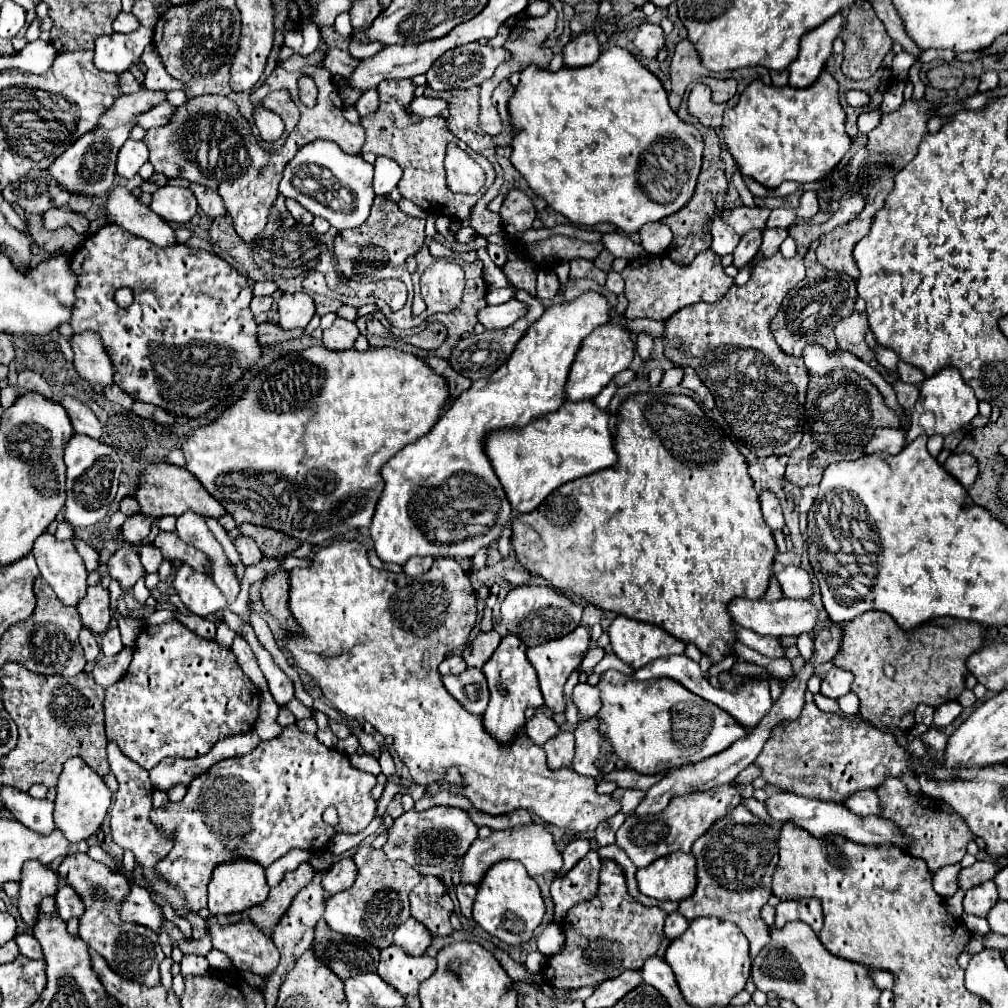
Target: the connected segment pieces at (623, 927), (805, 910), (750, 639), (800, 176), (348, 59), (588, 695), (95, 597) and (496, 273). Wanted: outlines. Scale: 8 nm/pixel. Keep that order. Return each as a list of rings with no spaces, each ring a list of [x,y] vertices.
[[[603,859],[599,875],[599,891],[591,901],[583,901],[569,909],[563,929],[567,935],[565,949],[553,955],[543,973],[545,981],[557,989],[581,989],[599,985],[601,981],[621,975],[625,969],[641,969],[645,957],[657,953],[664,937],[667,913],[661,907],[643,907],[637,903],[625,885],[621,867],[615,861]]]
[[[797,899],[779,903],[775,915],[775,927],[783,927],[789,921],[803,921],[811,925],[813,931],[819,931],[823,925],[821,903],[817,899]]]
[[[741,627],[741,629],[743,629],[743,635],[737,635],[739,643],[755,649],[757,653],[761,653],[765,657],[783,657],[785,655],[777,637],[759,635],[759,633],[755,633],[751,629],[745,629],[745,627]]]
[[[827,69],[805,89],[753,81],[741,93],[739,103],[725,111],[721,133],[741,173],[769,189],[783,181],[819,181],[841,163],[851,147],[851,137],[845,131],[845,111],[839,103],[839,85]]]
[[[337,47],[329,49],[329,57],[325,57],[325,67],[331,71],[331,75],[339,73],[341,77],[349,77],[359,63],[359,59],[351,57],[347,51],[341,51]]]
[[[579,683],[573,689],[573,705],[579,711],[581,719],[591,719],[597,715],[597,711],[601,709],[601,699],[599,699],[599,691],[593,685],[587,683]]]
[[[101,583],[87,587],[87,595],[83,601],[79,601],[77,611],[87,629],[91,629],[93,633],[105,633],[111,621],[109,591]]]
[[[487,249],[478,250],[478,256],[484,265],[484,279],[491,288],[513,287],[504,275],[502,268],[497,267],[490,259]]]

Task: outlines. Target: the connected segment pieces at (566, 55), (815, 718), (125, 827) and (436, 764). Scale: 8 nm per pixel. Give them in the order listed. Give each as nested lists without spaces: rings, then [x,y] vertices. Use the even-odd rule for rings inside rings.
[[[583,33],[573,37],[565,47],[563,47],[563,65],[569,69],[577,67],[587,67],[593,65],[601,55],[601,45],[593,33]]]
[[[805,703],[799,719],[785,721],[773,729],[763,751],[757,755],[755,765],[771,785],[793,789],[801,783],[801,791],[793,793],[821,797],[823,801],[833,803],[845,803],[845,799],[857,791],[877,789],[889,777],[901,779],[909,795],[921,793],[913,771],[911,751],[897,745],[891,733],[869,725],[849,725],[837,713],[825,713],[815,703]]]
[[[109,741],[107,743],[107,755],[109,755],[109,767],[111,771],[115,773],[117,781],[119,781],[119,789],[113,797],[113,803],[111,803],[111,837],[113,841],[123,847],[123,849],[131,849],[135,853],[135,863],[143,869],[143,879],[145,883],[157,893],[161,895],[177,913],[183,913],[183,917],[191,923],[193,927],[193,941],[199,941],[207,935],[207,925],[205,925],[205,919],[199,917],[199,913],[191,911],[187,907],[187,899],[185,899],[185,893],[181,889],[177,889],[175,885],[171,885],[169,881],[165,881],[165,877],[161,877],[157,873],[157,863],[169,853],[173,841],[169,835],[161,833],[149,819],[149,813],[153,809],[151,805],[151,795],[153,795],[153,785],[149,781],[149,773],[139,767],[135,761],[131,761],[129,757],[125,757],[119,749],[119,745],[115,745],[115,741]]]
[[[339,541],[339,543],[331,543],[327,547],[321,547],[311,565],[309,567],[295,567],[291,573],[289,573],[289,611],[293,615],[293,619],[297,621],[299,629],[301,629],[301,635],[297,637],[297,633],[287,633],[283,637],[285,641],[285,647],[289,649],[291,657],[295,659],[297,667],[301,667],[305,673],[309,673],[313,679],[315,679],[315,685],[321,687],[323,695],[331,701],[331,705],[341,711],[343,715],[351,717],[351,719],[365,719],[367,723],[371,723],[383,737],[391,735],[393,737],[393,749],[397,751],[399,759],[409,767],[409,773],[411,773],[411,779],[413,783],[417,785],[429,785],[433,781],[439,781],[445,771],[449,767],[457,767],[461,771],[461,775],[465,777],[465,783],[467,783],[467,791],[463,793],[465,797],[471,799],[473,807],[477,811],[483,811],[487,815],[505,815],[505,813],[511,813],[511,811],[517,811],[517,809],[529,809],[533,815],[537,815],[539,819],[543,819],[545,823],[549,825],[557,825],[557,827],[567,827],[567,829],[573,829],[577,833],[583,833],[583,831],[595,831],[595,827],[601,823],[601,821],[607,821],[609,817],[613,817],[619,809],[617,805],[611,801],[611,795],[597,795],[595,787],[597,787],[597,781],[593,777],[583,777],[579,773],[575,773],[573,769],[561,769],[561,771],[551,771],[547,767],[547,761],[545,761],[545,751],[543,747],[537,747],[533,745],[533,741],[529,741],[529,737],[523,735],[523,731],[517,733],[515,741],[511,747],[501,747],[497,745],[497,741],[493,741],[493,737],[489,737],[489,733],[485,733],[485,729],[481,729],[481,717],[477,715],[471,715],[467,713],[445,689],[443,689],[443,683],[441,683],[441,675],[437,671],[439,663],[447,659],[447,655],[455,649],[461,649],[467,645],[469,641],[469,633],[471,629],[475,627],[475,619],[477,619],[477,603],[475,603],[475,591],[471,587],[471,581],[469,577],[463,573],[461,565],[455,561],[455,559],[437,559],[433,569],[427,573],[427,575],[421,575],[421,577],[409,577],[405,573],[391,573],[391,571],[379,571],[379,569],[373,569],[369,559],[367,559],[367,549],[357,543],[357,541]]]

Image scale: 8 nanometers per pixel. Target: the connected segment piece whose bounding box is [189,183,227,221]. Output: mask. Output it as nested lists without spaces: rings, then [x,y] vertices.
[[[191,183],[189,189],[191,189],[193,195],[197,197],[199,209],[201,209],[211,221],[217,219],[217,217],[227,215],[227,211],[225,211],[225,203],[223,203],[223,199],[221,199],[217,193],[213,193],[213,191],[209,191],[209,189],[197,185],[197,183]]]

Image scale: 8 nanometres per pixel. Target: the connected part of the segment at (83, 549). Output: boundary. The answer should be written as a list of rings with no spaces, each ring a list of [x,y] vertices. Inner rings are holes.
[[[77,537],[73,539],[73,543],[75,543],[75,549],[77,549],[77,553],[83,557],[83,563],[85,563],[87,571],[95,571],[95,569],[97,569],[97,565],[99,565],[97,551],[95,551],[91,545],[87,545],[85,541],[77,539]]]

